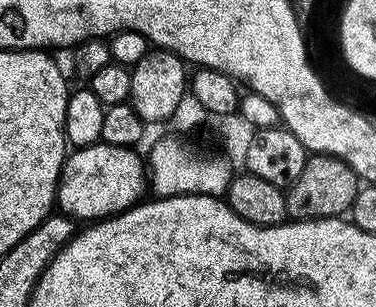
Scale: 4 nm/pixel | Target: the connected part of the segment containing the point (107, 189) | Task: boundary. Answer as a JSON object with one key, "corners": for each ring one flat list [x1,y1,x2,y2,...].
{"corners":[[99,143,96,145,83,145,75,148,67,156,62,164,62,178,58,180,58,196,56,205,63,214,77,219,82,223,93,223,99,219,117,217,125,209,132,208,139,204,148,193,148,165,138,153,133,153,130,149,125,149,125,144,107,145]]}

